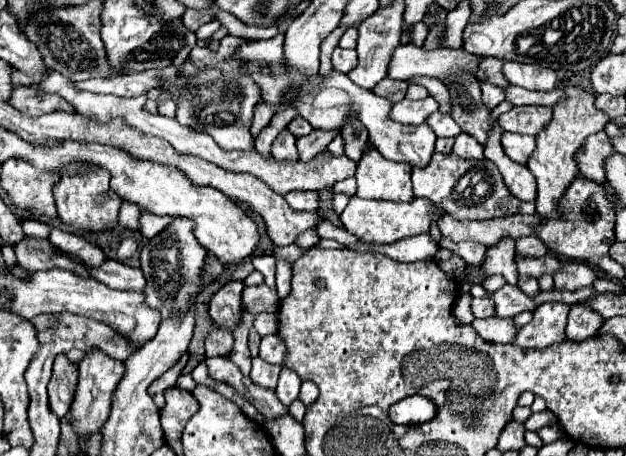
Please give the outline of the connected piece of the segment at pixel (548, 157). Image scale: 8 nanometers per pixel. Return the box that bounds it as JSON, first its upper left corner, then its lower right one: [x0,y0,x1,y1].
[528,83,608,217]

